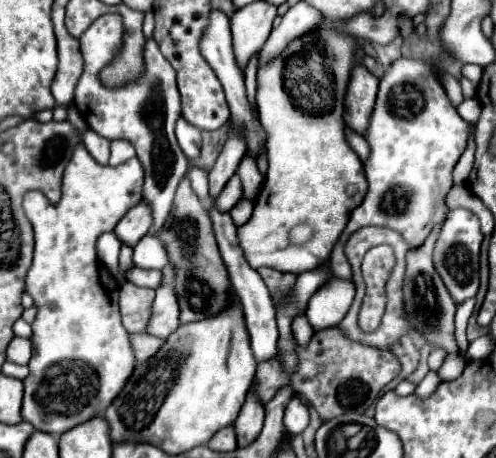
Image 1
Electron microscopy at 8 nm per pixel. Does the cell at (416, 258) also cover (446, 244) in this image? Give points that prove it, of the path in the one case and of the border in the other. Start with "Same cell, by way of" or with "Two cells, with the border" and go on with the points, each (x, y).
Two cells, with the border (442, 226), (433, 249), (432, 260), (445, 287), (449, 290), (455, 303), (458, 304)

